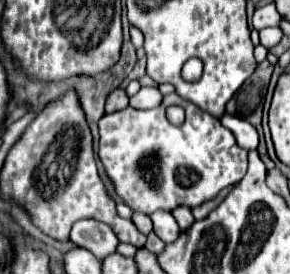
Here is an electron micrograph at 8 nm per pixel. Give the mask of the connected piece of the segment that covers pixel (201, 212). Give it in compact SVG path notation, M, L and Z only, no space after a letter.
M226 188L226 190L222 190L216 198L212 198L212 200L208 200L208 202L204 202L204 204L200 204L200 206L196 206L196 208L192 208L192 214L194 214L194 218L196 220L202 220L202 218L206 218L224 198L226 198L226 194L230 192L232 188Z

